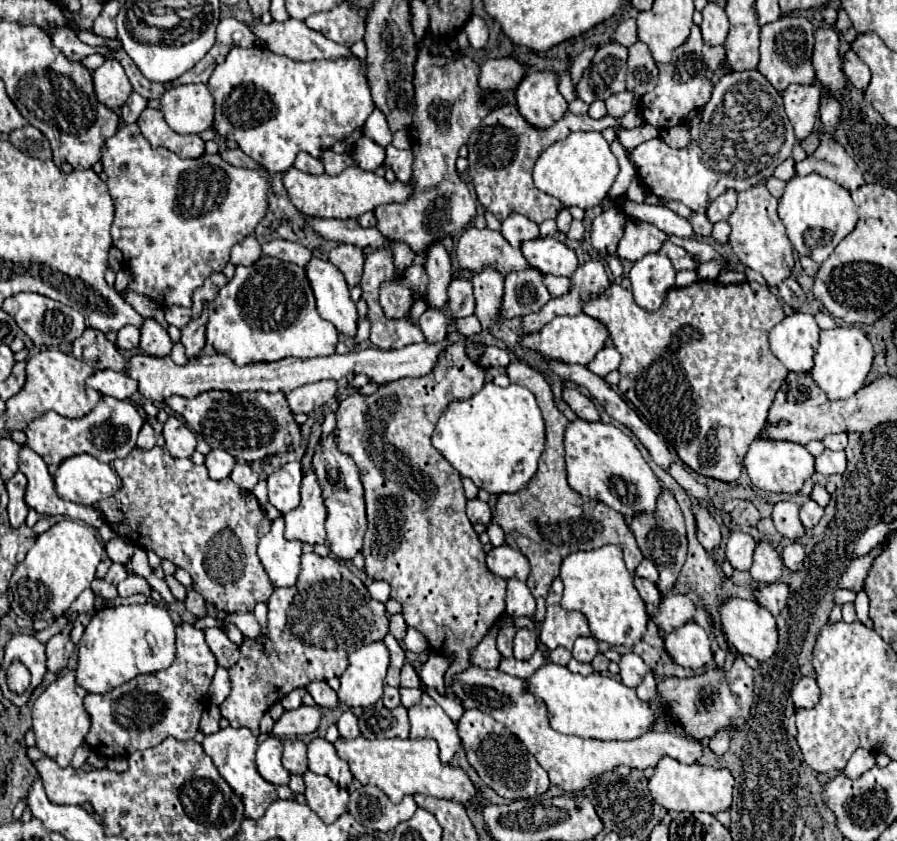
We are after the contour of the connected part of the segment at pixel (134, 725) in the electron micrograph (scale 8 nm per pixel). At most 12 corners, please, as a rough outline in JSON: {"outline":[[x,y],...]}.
{"outline":[[176,627],[176,659],[86,695],[86,745],[128,757],[192,739],[216,657]]}

